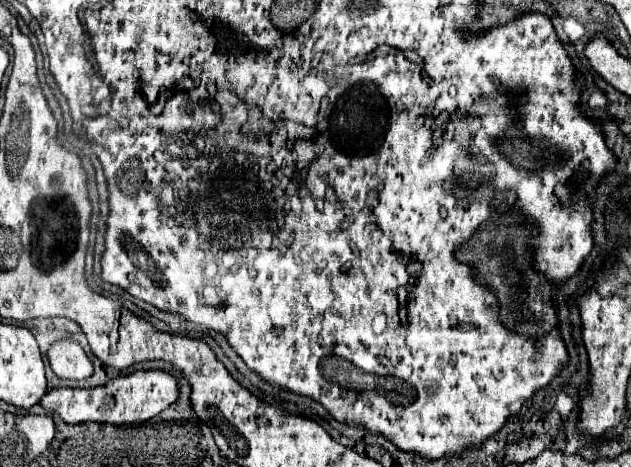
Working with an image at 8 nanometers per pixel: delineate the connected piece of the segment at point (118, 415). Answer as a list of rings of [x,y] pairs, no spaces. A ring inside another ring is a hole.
[[[137,371],[127,377],[117,377],[101,387],[89,389],[53,389],[41,399],[41,407],[47,413],[57,413],[65,423],[79,425],[87,421],[125,425],[125,423],[143,423],[159,415],[173,401],[177,401],[179,391],[175,379],[165,371]]]

